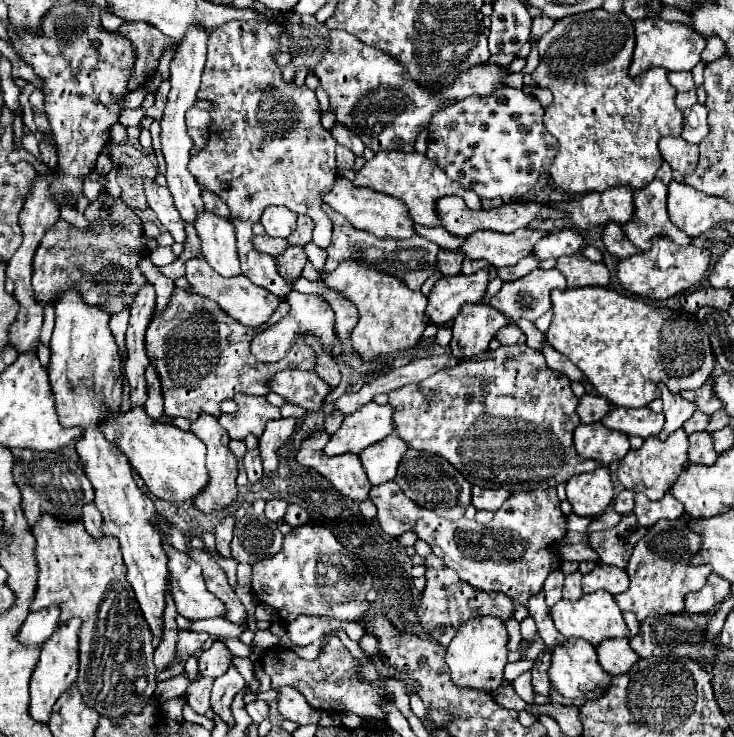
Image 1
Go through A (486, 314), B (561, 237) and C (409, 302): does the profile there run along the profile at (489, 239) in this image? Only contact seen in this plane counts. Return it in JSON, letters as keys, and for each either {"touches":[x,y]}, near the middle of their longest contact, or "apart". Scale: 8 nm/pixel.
{"A":"apart","B":{"touches":[538,242]},"C":"apart"}

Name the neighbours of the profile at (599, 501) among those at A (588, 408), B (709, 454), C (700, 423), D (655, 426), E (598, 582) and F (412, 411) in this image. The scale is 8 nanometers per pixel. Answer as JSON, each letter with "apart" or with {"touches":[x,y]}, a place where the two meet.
{"A":"apart","B":"apart","C":"apart","D":"apart","E":"apart","F":{"touches":[583,473]}}

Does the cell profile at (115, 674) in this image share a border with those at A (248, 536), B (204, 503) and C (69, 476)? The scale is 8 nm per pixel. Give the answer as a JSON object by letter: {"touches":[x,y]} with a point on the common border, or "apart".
{"A":"apart","B":"apart","C":{"touches":[55,515]}}

